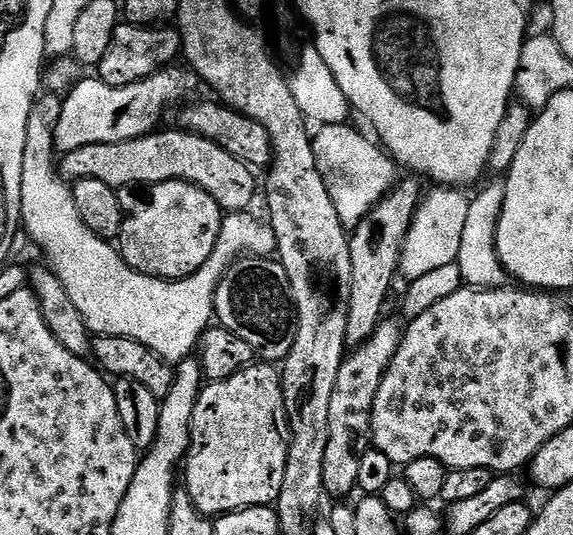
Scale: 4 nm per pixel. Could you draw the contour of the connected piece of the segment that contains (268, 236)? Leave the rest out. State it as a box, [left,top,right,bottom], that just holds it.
[20,125,278,364]

